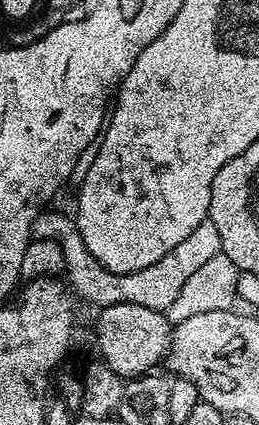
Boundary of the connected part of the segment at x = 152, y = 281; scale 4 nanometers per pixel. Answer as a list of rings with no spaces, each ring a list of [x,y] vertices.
[[[39,211],[35,218],[33,233],[36,238],[54,238],[61,246],[63,271],[68,276],[66,280],[69,287],[81,301],[84,299],[96,305],[96,308],[103,308],[110,304],[130,303],[141,304],[144,308],[154,308],[161,312],[167,311],[174,299],[178,298],[182,286],[189,277],[212,256],[222,251],[218,228],[212,221],[205,219],[202,224],[194,228],[186,240],[176,244],[170,252],[162,256],[161,260],[144,269],[139,269],[138,272],[120,274],[110,272],[90,255],[89,250],[84,246],[81,233],[77,230],[75,219],[71,215]]]

